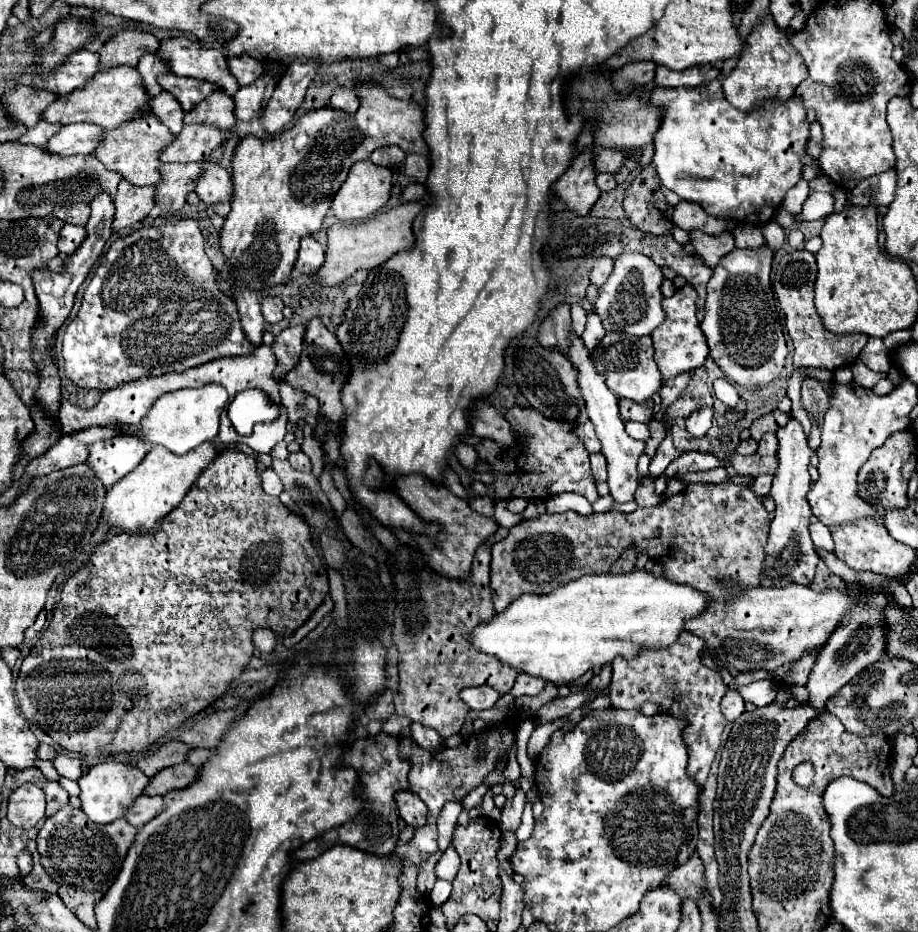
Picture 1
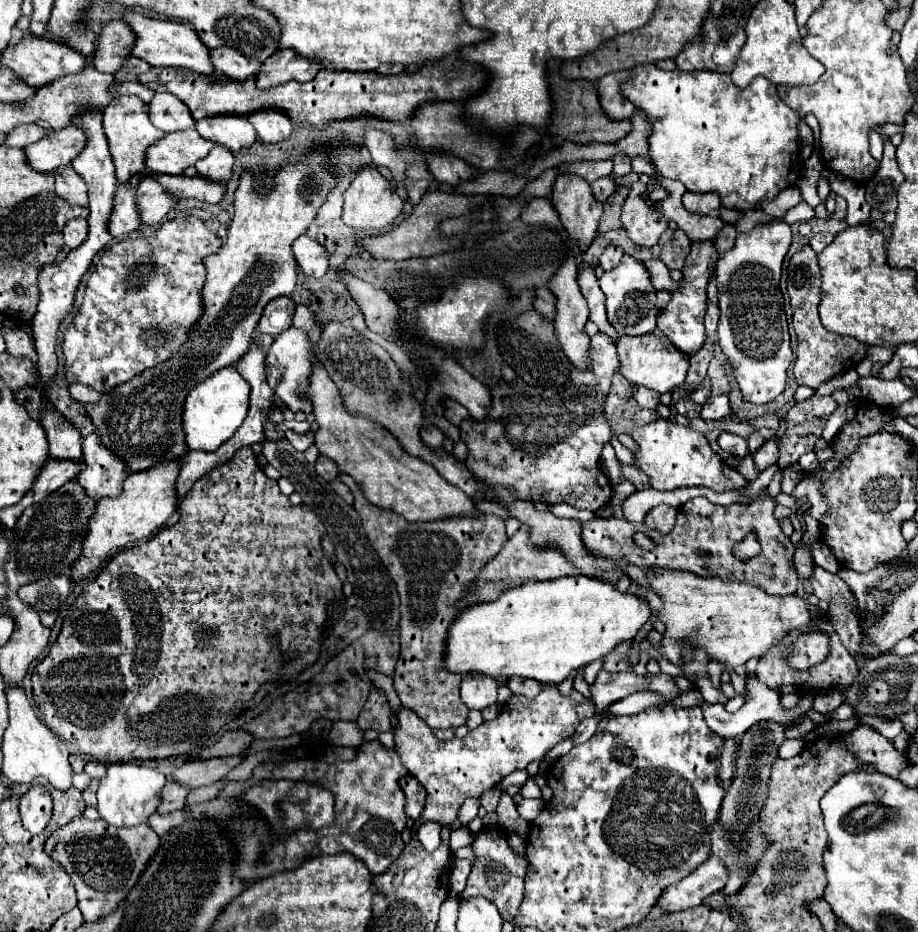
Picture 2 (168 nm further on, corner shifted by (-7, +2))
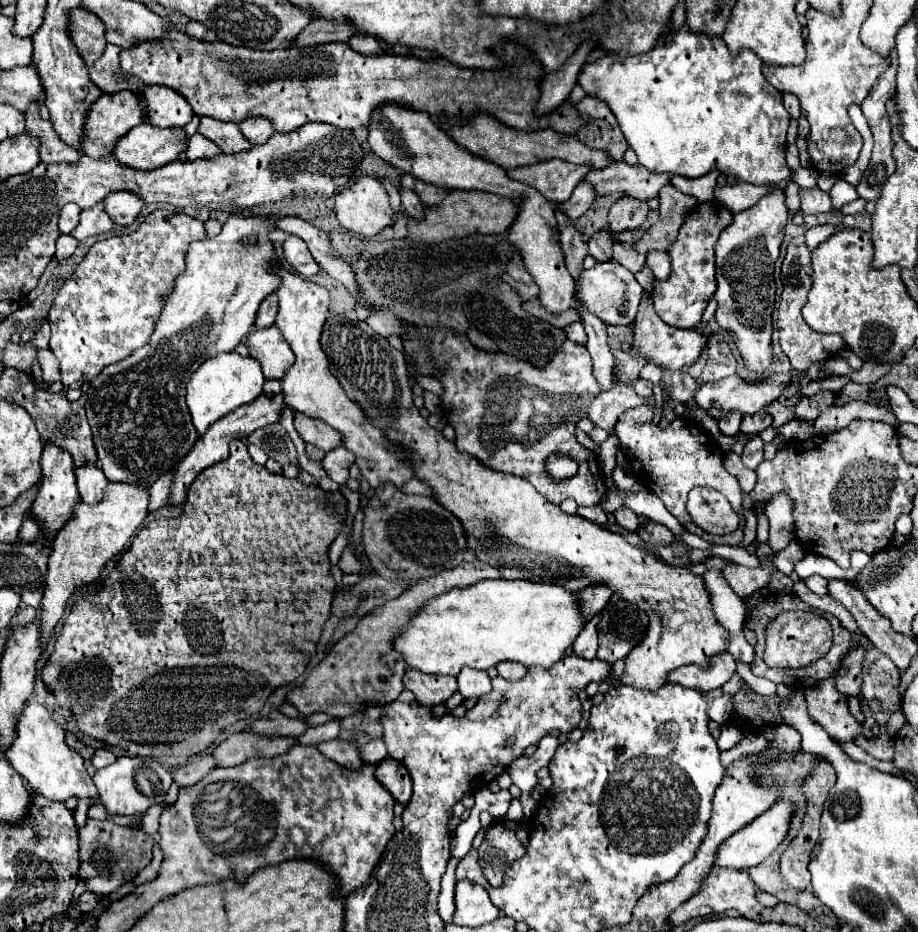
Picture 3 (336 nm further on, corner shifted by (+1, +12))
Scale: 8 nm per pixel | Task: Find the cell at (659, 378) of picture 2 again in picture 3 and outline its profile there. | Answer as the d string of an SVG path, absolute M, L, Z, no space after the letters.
M643 293L639 313L635 319L635 343L633 343L633 353L643 355L645 359L653 359L659 367L679 371L689 365L693 365L701 351L707 347L707 337L699 329L677 329L667 325L653 309L653 301L649 293Z

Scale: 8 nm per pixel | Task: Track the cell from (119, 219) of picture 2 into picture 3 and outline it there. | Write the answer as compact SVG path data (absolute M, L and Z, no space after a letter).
M97 203L95 207L85 209L81 213L81 221L71 231L71 235L81 241L81 239L87 239L87 237L93 237L99 233L109 233L111 229L113 229L113 223L111 223L111 219L107 219L107 213L103 211L103 203Z

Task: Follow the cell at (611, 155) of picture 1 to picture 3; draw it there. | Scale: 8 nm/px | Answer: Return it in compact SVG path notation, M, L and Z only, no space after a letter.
M549 159L543 163L515 167L507 171L507 175L513 181L537 189L551 203L565 203L571 197L577 183L587 173L587 167L575 167L573 163L563 163L561 159Z

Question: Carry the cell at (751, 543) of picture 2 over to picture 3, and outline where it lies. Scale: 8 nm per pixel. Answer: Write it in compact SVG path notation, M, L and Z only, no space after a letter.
M639 405L635 409L625 411L617 425L615 425L615 435L619 437L619 447L625 449L625 457L633 467L633 475L637 477L637 481L653 491L669 509L671 515L675 515L679 519L679 523L699 535L701 539L705 539L707 543L727 543L727 545L737 545L743 537L743 523L739 525L737 531L733 531L731 535L725 537L715 537L715 535L707 535L705 531L701 531L687 515L685 503L687 503L687 493L689 489L697 487L697 485L705 485L709 483L709 487L717 489L721 495L725 495L733 509L741 515L741 503L743 503L743 495L741 495L741 487L739 481L725 471L723 467L723 451L719 449L719 445L709 437L703 435L703 429L699 429L697 425L693 425L693 435L689 431L689 425L685 423L687 419L673 419L665 429L661 429L659 425L653 423L653 409L647 405Z

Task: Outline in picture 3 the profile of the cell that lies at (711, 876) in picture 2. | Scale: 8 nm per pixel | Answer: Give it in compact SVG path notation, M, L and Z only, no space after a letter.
M777 801L773 807L769 807L763 815L759 815L747 827L739 829L735 835L731 835L727 839L727 843L723 843L723 847L719 847L715 867L749 869L749 867L755 867L755 865L763 863L781 845L781 841L787 837L793 813L795 813L795 803L791 803L791 801Z

